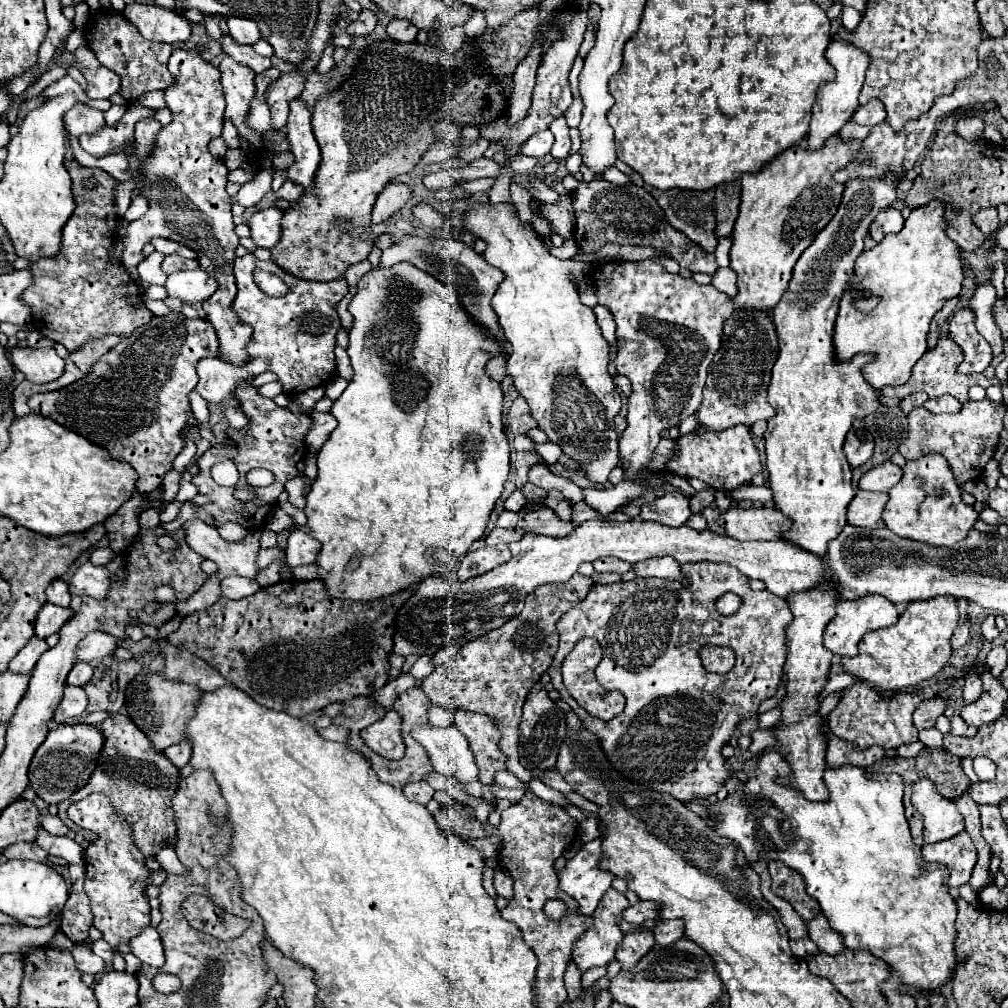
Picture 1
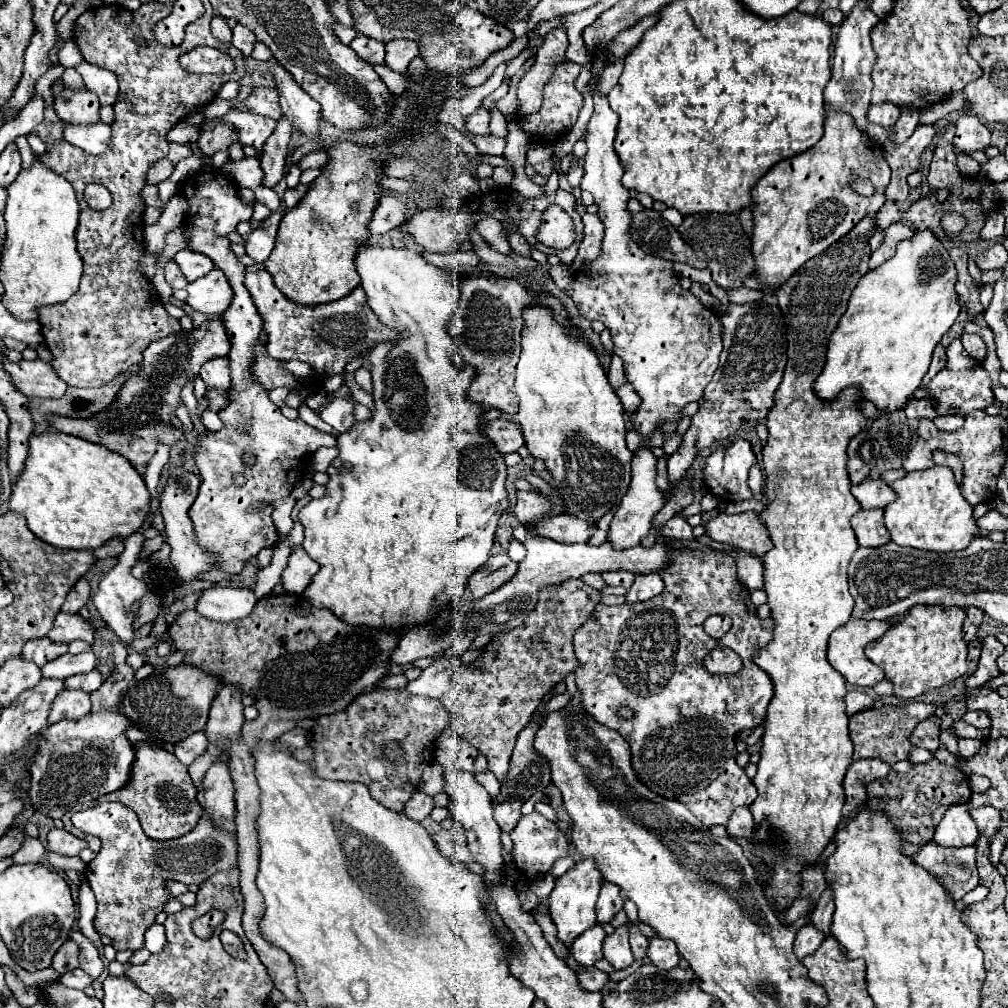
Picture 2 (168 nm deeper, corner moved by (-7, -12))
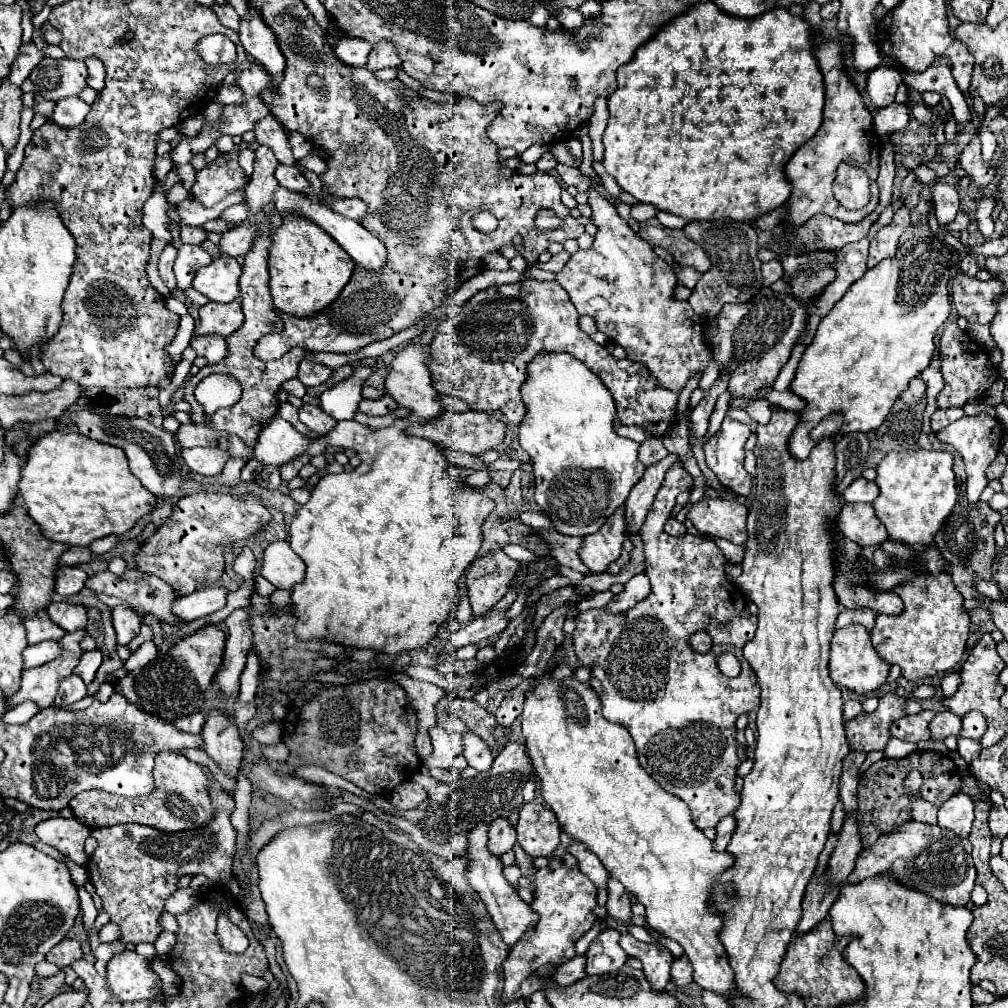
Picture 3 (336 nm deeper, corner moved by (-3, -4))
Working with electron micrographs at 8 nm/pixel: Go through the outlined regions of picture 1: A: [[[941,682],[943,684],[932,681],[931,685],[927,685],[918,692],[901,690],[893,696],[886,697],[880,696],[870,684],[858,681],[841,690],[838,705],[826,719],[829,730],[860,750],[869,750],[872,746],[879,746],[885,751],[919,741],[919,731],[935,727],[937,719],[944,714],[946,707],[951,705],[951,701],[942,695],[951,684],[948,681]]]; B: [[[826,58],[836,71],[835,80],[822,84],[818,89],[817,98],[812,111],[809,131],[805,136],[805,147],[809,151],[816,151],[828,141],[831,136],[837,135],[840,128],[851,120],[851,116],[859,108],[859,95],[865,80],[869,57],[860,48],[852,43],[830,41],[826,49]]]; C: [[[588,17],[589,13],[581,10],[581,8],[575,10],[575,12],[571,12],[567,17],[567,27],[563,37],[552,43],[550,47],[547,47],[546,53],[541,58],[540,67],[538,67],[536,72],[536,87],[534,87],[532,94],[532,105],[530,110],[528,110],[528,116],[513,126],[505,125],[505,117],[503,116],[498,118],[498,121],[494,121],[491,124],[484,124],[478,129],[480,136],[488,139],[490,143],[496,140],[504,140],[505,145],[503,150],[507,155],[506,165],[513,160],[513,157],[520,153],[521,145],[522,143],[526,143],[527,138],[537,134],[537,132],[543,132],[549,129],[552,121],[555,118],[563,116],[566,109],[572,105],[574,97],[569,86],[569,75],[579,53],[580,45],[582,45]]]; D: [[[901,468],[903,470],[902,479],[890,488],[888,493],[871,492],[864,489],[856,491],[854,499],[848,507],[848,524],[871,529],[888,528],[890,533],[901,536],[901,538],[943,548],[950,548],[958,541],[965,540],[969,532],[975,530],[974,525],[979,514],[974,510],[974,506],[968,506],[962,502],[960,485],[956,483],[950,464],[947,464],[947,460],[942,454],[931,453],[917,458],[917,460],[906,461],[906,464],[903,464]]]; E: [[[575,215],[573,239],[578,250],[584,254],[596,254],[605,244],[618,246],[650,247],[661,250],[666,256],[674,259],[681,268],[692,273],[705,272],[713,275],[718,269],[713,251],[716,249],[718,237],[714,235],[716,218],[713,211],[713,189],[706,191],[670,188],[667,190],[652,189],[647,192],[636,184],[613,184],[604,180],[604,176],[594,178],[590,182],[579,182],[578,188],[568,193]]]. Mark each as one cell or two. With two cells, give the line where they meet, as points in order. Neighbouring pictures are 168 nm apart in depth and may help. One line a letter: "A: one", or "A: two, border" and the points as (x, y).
A: two, border (941, 694), (922, 699), (915, 706), (912, 713), (912, 723), (918, 731)
B: one
C: one
D: two, border (888, 493), (888, 498), (881, 513), (881, 519), (885, 527)
E: two, border (651, 192), (665, 218), (695, 243), (712, 253)

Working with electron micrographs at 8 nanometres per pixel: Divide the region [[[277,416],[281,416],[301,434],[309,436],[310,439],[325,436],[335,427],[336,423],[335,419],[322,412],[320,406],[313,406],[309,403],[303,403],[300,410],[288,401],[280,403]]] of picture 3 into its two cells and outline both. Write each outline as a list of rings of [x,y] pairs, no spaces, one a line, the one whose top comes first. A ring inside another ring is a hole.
[[[288,401],[280,403],[277,416],[281,416],[281,418],[285,419],[285,421],[291,423],[292,426],[301,432],[301,434],[304,434],[304,436],[309,436],[310,439],[316,439],[315,435],[312,435],[310,430],[300,422],[298,408]]]
[[[305,404],[299,410],[300,422],[310,430],[312,435],[321,438],[335,427],[336,420],[322,412],[320,406]]]

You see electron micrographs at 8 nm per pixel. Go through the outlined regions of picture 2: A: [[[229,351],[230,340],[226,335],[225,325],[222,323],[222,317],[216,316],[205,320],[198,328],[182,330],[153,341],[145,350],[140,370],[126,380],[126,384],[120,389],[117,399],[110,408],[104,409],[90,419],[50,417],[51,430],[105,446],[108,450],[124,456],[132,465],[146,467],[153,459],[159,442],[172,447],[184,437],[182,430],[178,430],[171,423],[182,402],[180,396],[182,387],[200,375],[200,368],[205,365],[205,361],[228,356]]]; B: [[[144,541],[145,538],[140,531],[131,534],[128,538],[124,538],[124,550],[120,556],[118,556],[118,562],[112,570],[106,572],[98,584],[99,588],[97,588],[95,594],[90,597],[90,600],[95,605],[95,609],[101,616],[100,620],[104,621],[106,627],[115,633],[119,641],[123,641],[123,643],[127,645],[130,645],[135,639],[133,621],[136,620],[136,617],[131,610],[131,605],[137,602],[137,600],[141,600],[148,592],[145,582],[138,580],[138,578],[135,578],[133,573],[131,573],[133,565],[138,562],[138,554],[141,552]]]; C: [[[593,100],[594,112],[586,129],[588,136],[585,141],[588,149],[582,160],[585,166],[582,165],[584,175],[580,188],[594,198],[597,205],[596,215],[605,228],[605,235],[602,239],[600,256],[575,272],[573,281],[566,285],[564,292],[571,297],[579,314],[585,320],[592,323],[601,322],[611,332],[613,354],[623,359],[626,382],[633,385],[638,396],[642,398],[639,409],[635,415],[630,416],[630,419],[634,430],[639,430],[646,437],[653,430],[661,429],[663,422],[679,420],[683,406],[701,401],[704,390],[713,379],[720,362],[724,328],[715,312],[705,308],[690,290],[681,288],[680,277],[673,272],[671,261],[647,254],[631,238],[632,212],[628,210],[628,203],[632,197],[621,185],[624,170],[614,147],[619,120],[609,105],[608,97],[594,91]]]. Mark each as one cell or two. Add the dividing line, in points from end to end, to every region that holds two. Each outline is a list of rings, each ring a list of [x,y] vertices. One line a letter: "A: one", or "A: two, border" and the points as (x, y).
A: one
B: one
C: one

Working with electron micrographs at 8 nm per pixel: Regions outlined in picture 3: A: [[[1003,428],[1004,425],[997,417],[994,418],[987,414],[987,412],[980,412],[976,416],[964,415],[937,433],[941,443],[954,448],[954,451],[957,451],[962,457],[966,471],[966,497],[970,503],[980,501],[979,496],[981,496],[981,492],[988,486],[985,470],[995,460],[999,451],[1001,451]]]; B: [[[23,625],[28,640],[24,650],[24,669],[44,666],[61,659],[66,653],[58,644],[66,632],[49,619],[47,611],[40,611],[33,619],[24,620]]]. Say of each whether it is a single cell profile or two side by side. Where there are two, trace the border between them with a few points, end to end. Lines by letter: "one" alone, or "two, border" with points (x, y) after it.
A: one
B: two, border (57, 641), (47, 639), (28, 645)

